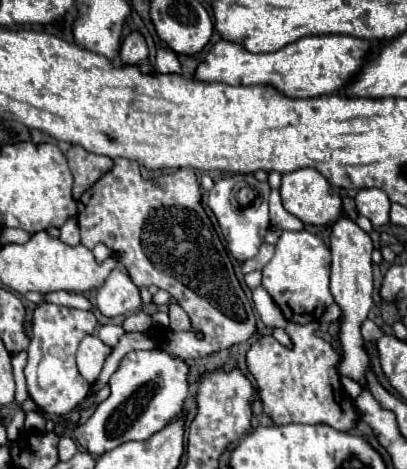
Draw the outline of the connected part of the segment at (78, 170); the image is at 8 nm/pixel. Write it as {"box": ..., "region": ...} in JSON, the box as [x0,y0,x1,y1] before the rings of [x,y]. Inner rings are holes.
{"box":[66,145,114,200],"region":[[[72,145],[70,151],[66,153],[68,157],[68,165],[74,177],[72,188],[72,196],[74,200],[80,199],[82,194],[92,187],[106,171],[110,171],[110,167],[114,167],[114,161],[106,155],[94,155],[94,153],[86,153],[80,147]],[[76,159],[76,163],[74,163]]]}

